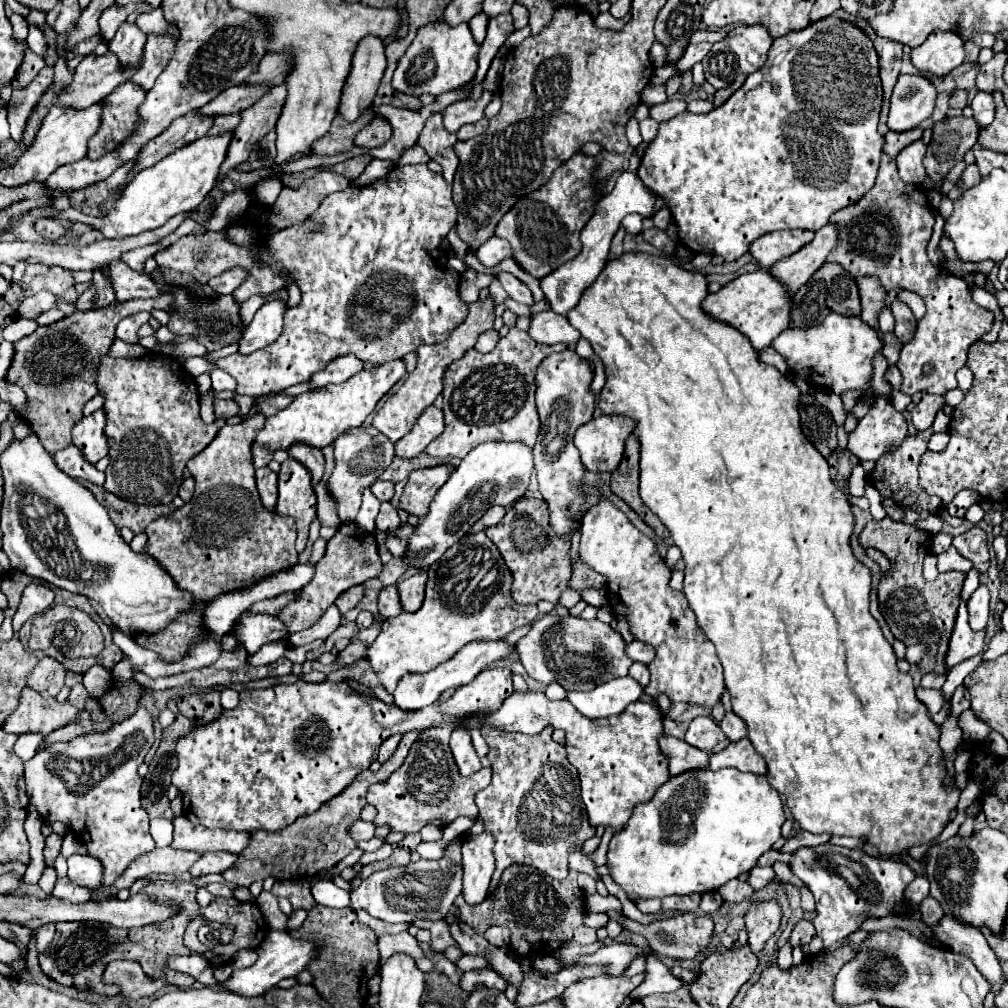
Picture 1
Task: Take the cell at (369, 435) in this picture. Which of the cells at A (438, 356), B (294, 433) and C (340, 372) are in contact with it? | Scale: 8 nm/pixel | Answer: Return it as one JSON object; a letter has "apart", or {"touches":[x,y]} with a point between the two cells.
{"A":{"touches":[382,432]},"B":{"touches":[346,431]},"C":"apart"}

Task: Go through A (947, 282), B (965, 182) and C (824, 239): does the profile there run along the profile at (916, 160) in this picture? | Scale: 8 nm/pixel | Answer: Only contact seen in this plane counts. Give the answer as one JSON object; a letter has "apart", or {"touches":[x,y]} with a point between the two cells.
{"A":{"touches":[901,178]},"B":"apart","C":"apart"}

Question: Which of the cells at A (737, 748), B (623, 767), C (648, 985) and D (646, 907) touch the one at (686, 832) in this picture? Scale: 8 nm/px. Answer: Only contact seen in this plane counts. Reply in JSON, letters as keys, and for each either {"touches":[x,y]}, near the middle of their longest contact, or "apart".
{"A":{"touches":[736,770]},"B":{"touches":[641,802]},"C":"apart","D":{"touches":[648,898]}}

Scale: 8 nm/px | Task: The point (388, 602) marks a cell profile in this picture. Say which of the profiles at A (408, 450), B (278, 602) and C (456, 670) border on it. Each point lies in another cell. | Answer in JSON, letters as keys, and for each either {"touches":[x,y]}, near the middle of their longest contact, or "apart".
{"A":"apart","B":"apart","C":"apart"}

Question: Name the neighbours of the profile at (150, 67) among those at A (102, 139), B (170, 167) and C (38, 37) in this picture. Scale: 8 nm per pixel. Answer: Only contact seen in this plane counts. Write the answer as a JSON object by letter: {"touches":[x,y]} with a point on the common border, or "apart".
{"A":{"touches":[139,84]},"B":"apart","C":"apart"}

